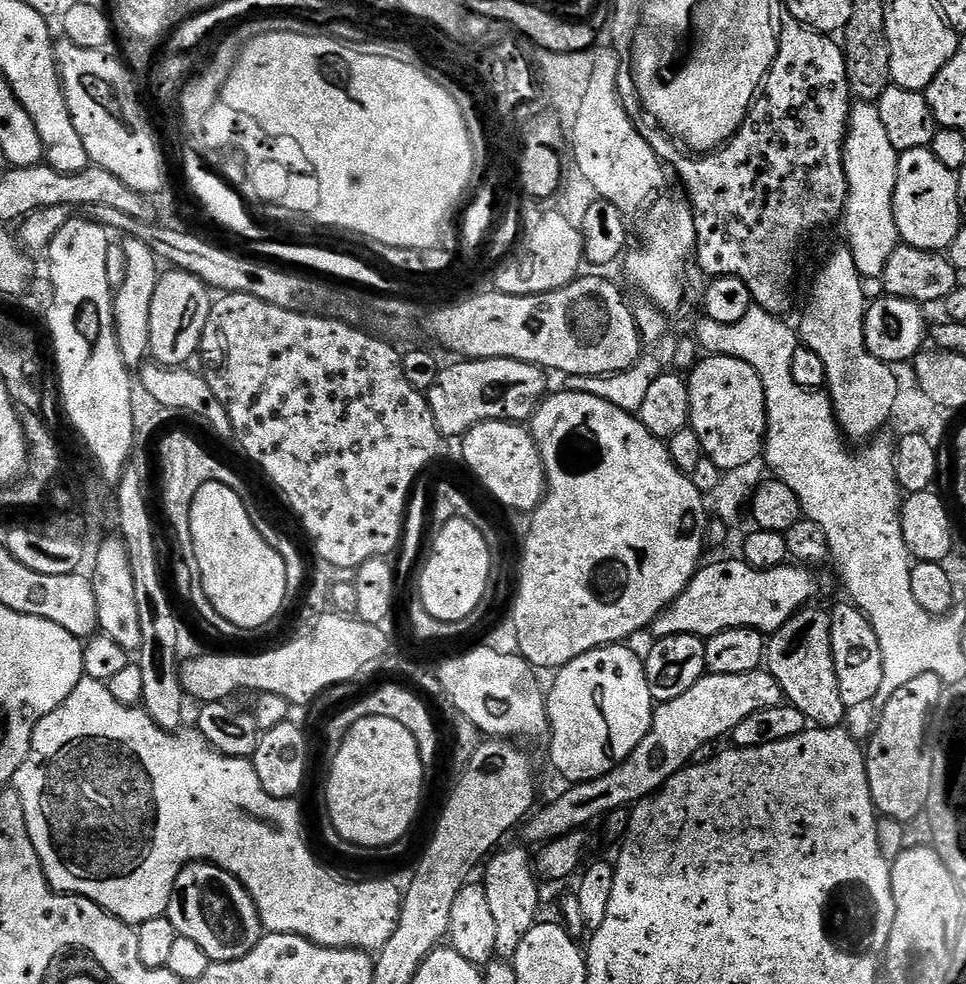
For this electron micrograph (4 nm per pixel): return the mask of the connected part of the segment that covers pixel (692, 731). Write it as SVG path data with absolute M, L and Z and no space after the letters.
M767 670L746 674L705 674L686 690L686 694L678 694L678 698L655 705L646 738L638 742L636 749L618 767L597 780L573 783L553 804L546 805L540 813L537 811L523 825L525 838L540 846L567 832L587 829L587 824L599 816L601 819L609 812L647 800L670 777L691 764L694 754L702 746L716 744L723 736L724 739L731 737L734 726L750 718L750 714L758 714L758 710L774 710L784 703L782 686Z

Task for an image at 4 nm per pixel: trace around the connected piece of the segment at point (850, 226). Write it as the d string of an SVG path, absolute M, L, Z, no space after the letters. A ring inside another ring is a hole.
M856 102L848 113L848 133L844 139L844 169L848 183L848 201L844 207L842 225L848 235L846 247L851 250L854 266L858 266L861 277L883 277L886 262L890 262L890 254L894 254L896 245L901 243L898 226L894 222L894 186L898 182L898 162L900 153L894 150L886 129L882 126L882 118L878 118L875 103Z

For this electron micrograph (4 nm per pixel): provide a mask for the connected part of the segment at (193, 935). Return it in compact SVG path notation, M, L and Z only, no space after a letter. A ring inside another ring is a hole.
M197 862L187 864L180 871L166 915L174 922L177 936L191 938L208 955L209 961L218 964L246 958L266 932L251 894L216 864Z

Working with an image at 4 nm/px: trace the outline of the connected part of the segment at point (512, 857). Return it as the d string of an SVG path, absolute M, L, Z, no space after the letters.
M516 846L501 850L499 849L487 861L484 868L486 878L483 877L482 883L497 925L496 957L510 962L514 959L522 938L526 937L531 928L538 923L539 916L536 915L540 912L541 881L538 879L531 851L528 853L526 849Z

